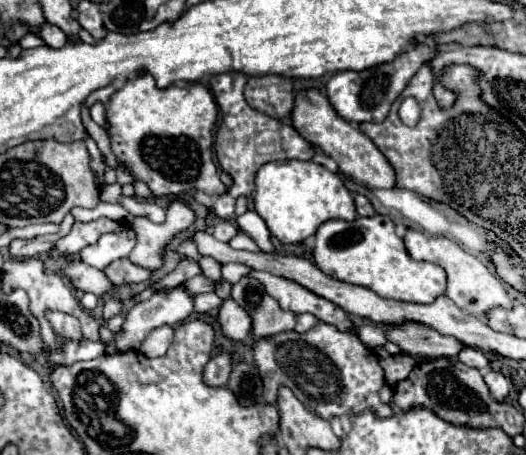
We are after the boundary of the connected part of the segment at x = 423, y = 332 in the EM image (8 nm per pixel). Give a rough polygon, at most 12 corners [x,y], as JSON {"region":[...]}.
{"region":[[421,323],[387,329],[387,339],[409,355],[455,357],[455,337]]}

